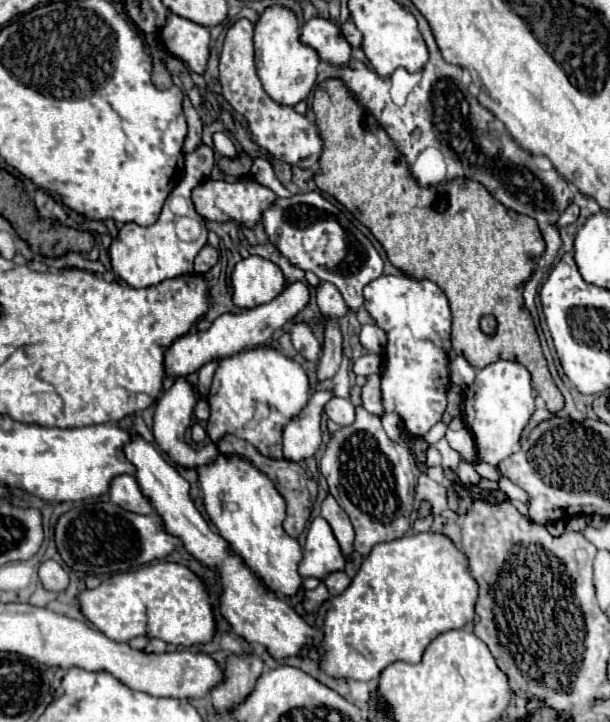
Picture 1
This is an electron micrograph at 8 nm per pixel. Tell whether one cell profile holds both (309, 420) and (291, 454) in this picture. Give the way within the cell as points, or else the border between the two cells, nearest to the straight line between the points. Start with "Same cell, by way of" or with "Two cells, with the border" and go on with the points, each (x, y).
Same cell, by way of (308, 440)

